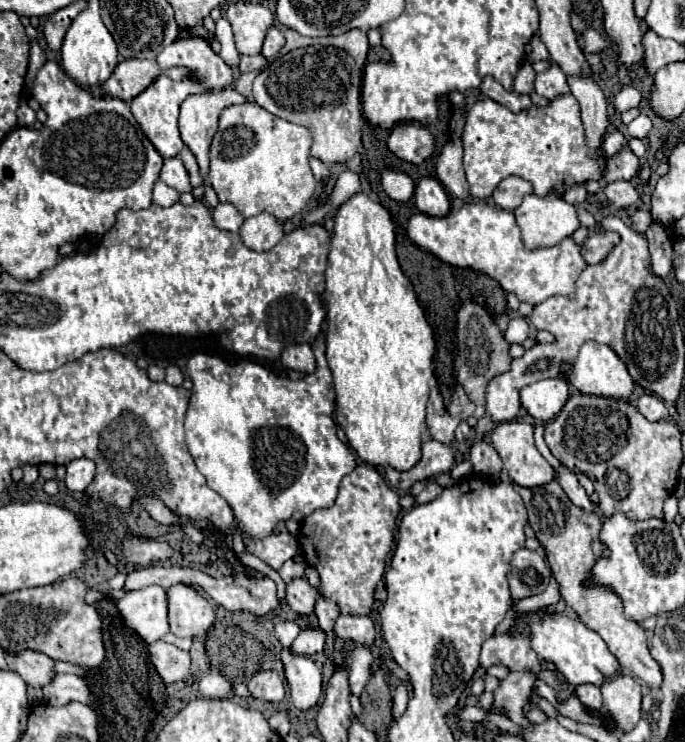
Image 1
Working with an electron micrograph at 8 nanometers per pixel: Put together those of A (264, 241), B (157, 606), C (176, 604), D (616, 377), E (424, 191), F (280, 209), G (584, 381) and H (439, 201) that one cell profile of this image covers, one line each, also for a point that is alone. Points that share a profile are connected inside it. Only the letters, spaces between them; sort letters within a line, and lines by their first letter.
A
B
C
D G
E H
F

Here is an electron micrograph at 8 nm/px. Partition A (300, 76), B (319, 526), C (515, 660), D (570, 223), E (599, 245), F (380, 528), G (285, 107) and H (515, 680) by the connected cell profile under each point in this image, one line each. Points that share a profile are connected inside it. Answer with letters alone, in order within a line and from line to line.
A G
B F
C
D
E
H

